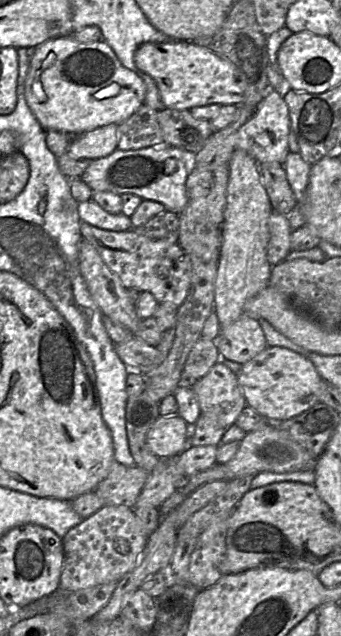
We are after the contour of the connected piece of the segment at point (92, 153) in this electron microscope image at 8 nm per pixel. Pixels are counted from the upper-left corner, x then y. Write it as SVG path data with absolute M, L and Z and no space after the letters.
M109 124L73 135L68 151L74 159L98 159L111 154L117 144L118 124Z

